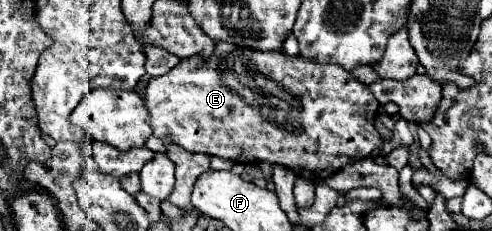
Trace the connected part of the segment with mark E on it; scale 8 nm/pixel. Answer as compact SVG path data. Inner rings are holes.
M217 41L209 59L181 59L173 73L151 79L145 89L145 105L149 111L149 125L159 139L169 137L187 151L219 155L235 163L281 163L311 181L323 181L343 169L349 159L363 159L375 149L381 151L381 155L387 155L395 147L408 147L413 143L409 123L403 118L398 120L393 138L381 141L381 135L375 129L379 101L365 83L357 81L351 73L345 73L339 65L321 65L301 55L289 57L283 49L255 51L227 41Z

